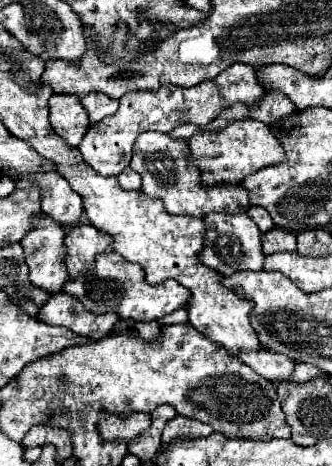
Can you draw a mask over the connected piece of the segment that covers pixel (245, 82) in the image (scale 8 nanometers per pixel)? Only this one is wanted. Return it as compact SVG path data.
M231 65L225 69L225 73L217 75L215 79L203 81L199 85L193 85L189 89L173 87L173 85L161 85L157 91L133 91L121 97L121 105L115 115L105 117L105 121L89 125L83 141L77 145L87 165L91 165L101 175L119 175L131 161L131 149L137 137L143 131L159 131L159 133L171 133L175 127L183 123L195 123L195 125L207 125L213 121L225 107L233 103L249 103L261 99L265 93L263 87L259 87L255 69L251 65Z

